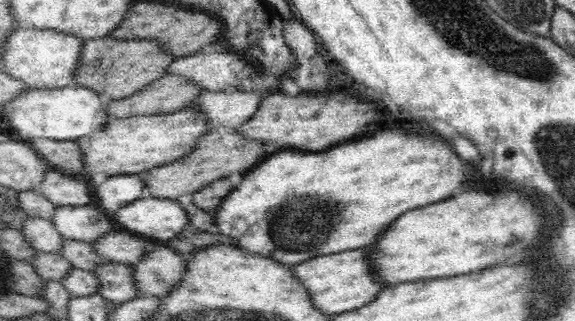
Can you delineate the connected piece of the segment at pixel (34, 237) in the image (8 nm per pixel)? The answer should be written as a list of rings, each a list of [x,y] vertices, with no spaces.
[[[30,216],[23,221],[21,234],[30,247],[38,252],[50,253],[62,251],[64,247],[61,233],[57,232],[54,224],[48,219]]]

